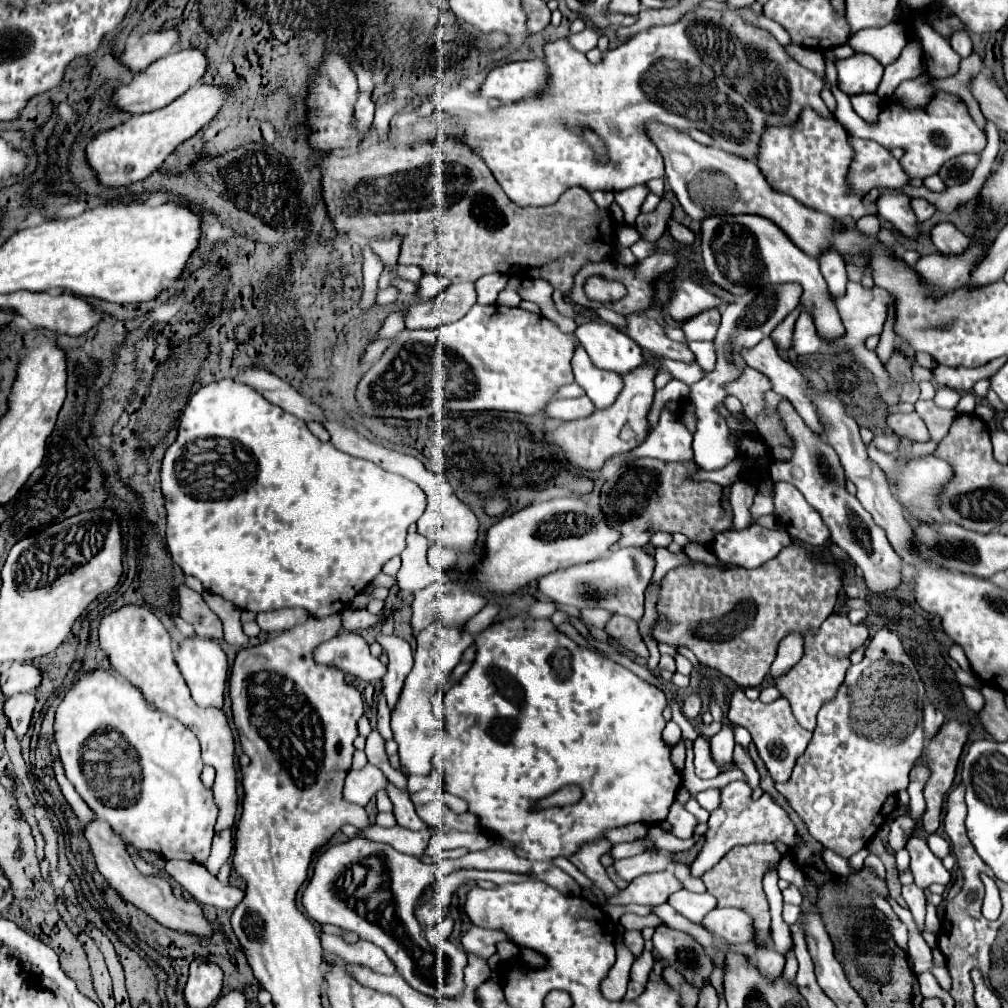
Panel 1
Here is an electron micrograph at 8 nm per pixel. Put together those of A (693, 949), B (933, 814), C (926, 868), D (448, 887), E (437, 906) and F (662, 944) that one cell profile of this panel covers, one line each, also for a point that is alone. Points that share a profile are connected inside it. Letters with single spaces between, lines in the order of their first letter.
A F
B
C
D E

